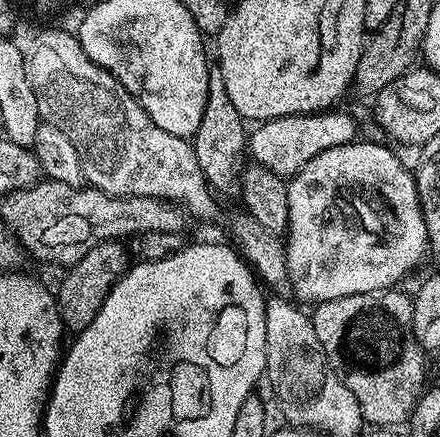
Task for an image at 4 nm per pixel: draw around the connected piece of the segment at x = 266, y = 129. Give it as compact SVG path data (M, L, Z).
M329 109L311 115L287 115L277 119L266 119L259 124L256 132L251 132L246 147L257 164L270 169L281 177L297 175L318 153L334 149L338 145L357 142L356 123L344 111Z

